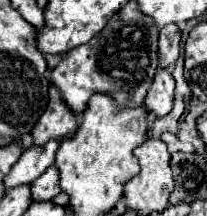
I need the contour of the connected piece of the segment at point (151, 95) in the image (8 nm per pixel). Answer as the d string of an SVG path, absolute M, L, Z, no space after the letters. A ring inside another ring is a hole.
M157 69L153 85L145 99L147 113L151 113L155 117L167 115L173 107L173 89L175 89L175 81L173 81L169 69Z

